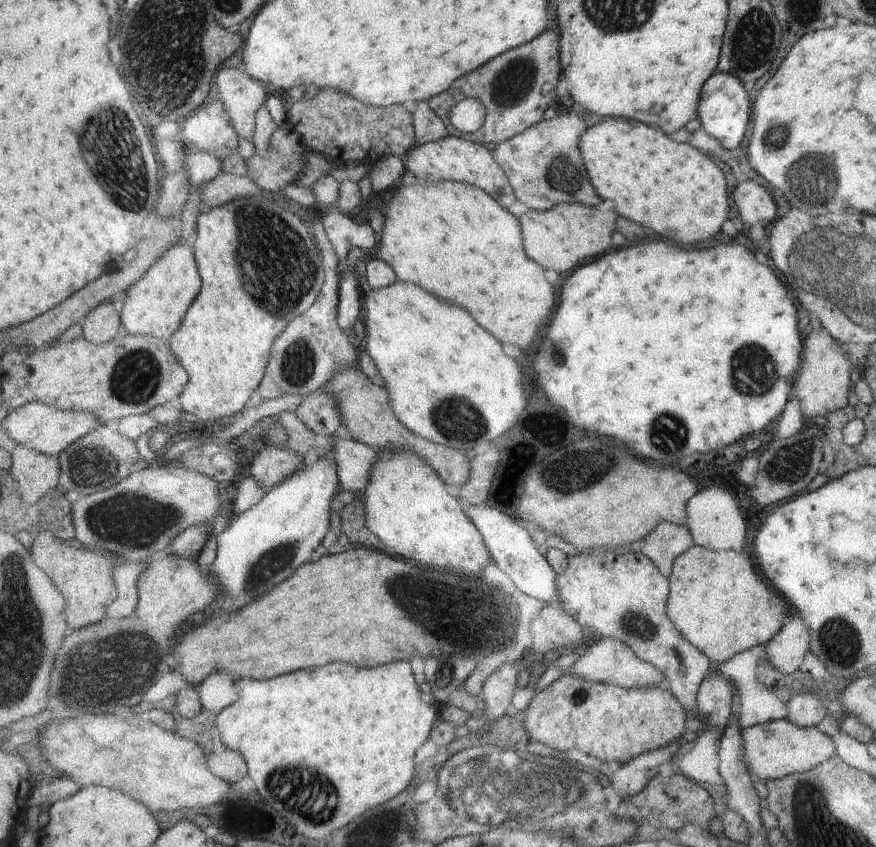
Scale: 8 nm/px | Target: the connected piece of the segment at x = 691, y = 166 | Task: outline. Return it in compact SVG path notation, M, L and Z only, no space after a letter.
M609 118L589 127L582 134L579 148L584 158L585 168L603 200L613 200L617 212L641 226L653 228L655 232L675 238L681 242L703 242L719 232L721 222L729 212L729 198L725 188L725 178L721 170L701 152L687 144L671 140L658 126L651 127L638 120Z

